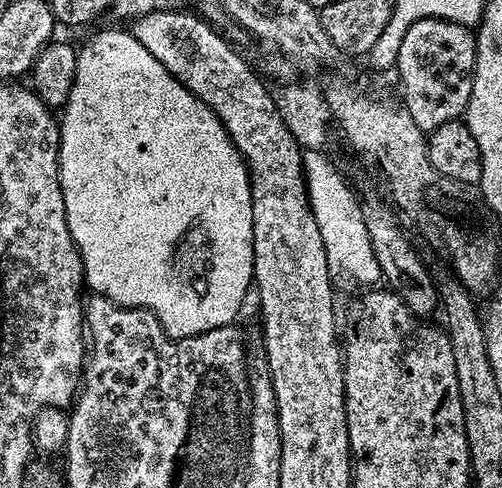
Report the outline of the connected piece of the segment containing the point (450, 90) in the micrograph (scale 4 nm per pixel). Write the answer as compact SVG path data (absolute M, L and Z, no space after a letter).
M438 17L422 18L421 21L415 22L402 39L394 67L394 74L400 79L401 94L408 96L411 92L417 92L424 99L403 101L402 107L410 114L410 118L414 118L414 126L418 126L427 134L438 130L438 126L446 122L461 119L468 111L475 69L476 33L471 27L464 27L453 21L439 20Z

